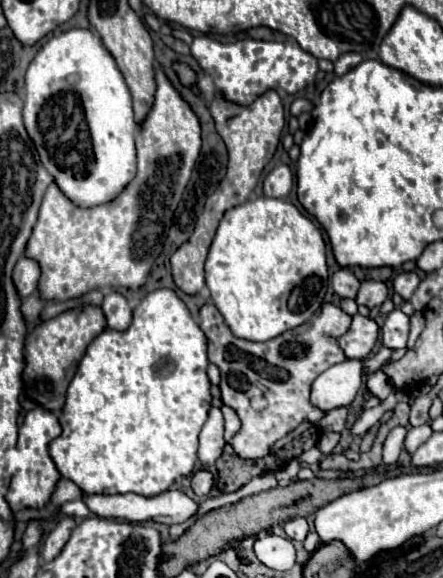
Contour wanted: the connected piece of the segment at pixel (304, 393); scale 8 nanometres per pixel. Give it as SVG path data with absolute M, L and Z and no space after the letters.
M214 303L200 307L200 329L208 339L208 359L222 375L222 401L232 407L242 421L240 431L232 439L232 447L242 459L270 455L272 445L304 421L318 423L328 415L328 411L322 411L310 401L310 387L320 373L346 359L336 339L350 329L350 323L352 317L348 313L332 303L324 303L320 313L308 323L282 333L272 341L256 343L234 337Z

